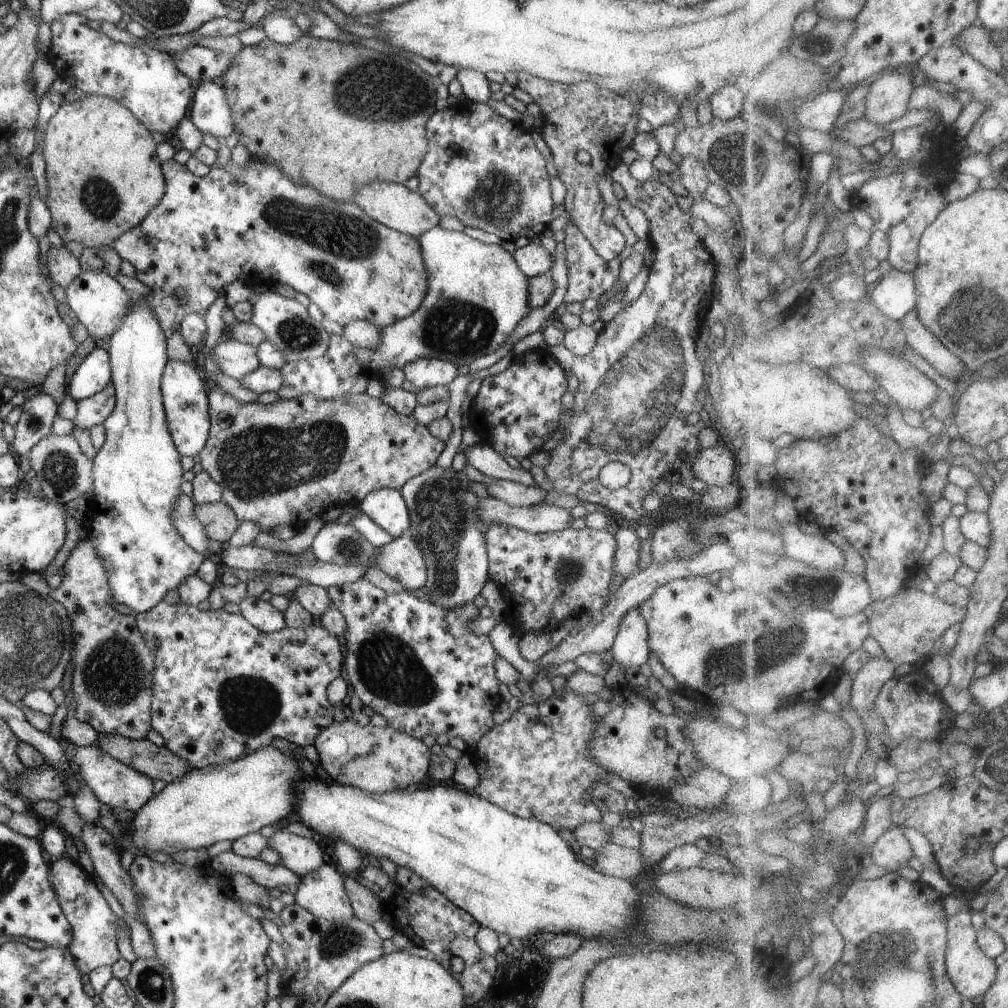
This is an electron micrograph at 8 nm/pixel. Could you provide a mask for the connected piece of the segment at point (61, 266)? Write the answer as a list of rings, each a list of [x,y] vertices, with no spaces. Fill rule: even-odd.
[[[65,246],[51,247],[48,252],[47,267],[51,281],[65,290],[68,284],[83,271],[80,261],[68,252]]]

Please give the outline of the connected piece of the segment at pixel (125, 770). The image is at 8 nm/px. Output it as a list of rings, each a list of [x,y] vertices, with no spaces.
[[[88,745],[86,747],[78,747],[73,757],[81,776],[90,785],[97,799],[108,804],[116,819],[119,814],[124,811],[137,811],[144,803],[147,803],[155,794],[154,781],[141,772],[126,766],[122,761],[116,760],[114,757],[108,756],[102,752],[97,746]]]

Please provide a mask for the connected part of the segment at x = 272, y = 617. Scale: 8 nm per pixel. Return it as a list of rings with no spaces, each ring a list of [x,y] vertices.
[[[247,595],[239,601],[239,613],[258,631],[273,633],[287,626],[284,615],[270,604],[256,597]]]

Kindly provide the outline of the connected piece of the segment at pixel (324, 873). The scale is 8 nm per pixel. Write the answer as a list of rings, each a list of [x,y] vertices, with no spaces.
[[[325,862],[301,877],[294,896],[298,906],[324,920],[346,922],[354,915],[344,879]]]

